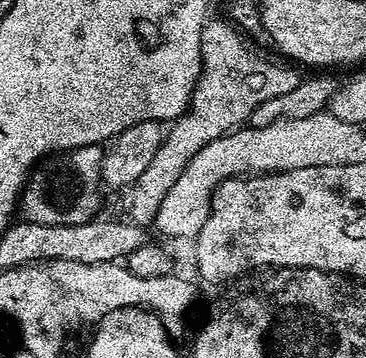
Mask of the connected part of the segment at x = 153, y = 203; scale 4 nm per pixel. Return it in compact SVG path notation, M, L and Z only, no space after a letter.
M213 19L206 23L201 32L201 73L193 87L189 110L168 125L155 158L128 189L127 216L135 224L149 226L156 221L159 206L163 204L163 198L167 198L167 190L179 182L179 174L187 170L187 162L191 162L207 142L215 142L215 138L237 131L248 121L255 106L263 106L267 98L288 94L303 79L296 67L284 68L273 60L264 60L255 49L245 45L246 37L232 23L226 23Z

